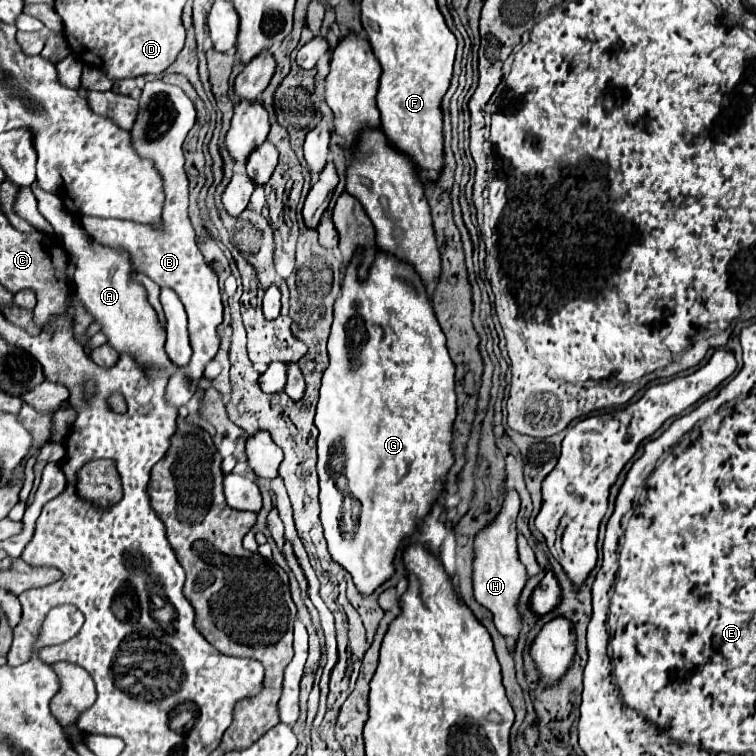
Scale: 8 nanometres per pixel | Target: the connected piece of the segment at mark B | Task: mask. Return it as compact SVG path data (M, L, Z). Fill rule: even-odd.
M147 81L139 97L139 115L131 129L131 143L139 157L153 161L155 169L163 179L165 203L161 213L161 225L153 227L135 221L101 217L81 217L81 225L97 243L129 253L131 267L135 271L145 273L159 287L169 287L179 295L189 317L189 339L193 347L193 357L185 365L185 375L193 377L193 381L199 381L203 377L205 365L215 357L219 349L217 325L223 321L223 303L217 285L217 275L205 263L195 243L195 231L187 215L189 179L187 173L183 175L183 141L195 125L195 117L195 105L181 87L169 85L165 81Z

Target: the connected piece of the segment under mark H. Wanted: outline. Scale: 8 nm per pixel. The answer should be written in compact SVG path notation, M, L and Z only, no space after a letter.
M507 479L503 481L503 487L505 487L505 497L503 497L501 511L495 515L495 519L487 527L483 527L475 535L473 587L475 587L475 599L493 613L493 621L495 621L495 627L499 629L499 633L503 637L517 639L519 629L521 629L521 619L515 609L515 603L527 581L527 573L517 557L517 543L515 543L515 537L517 537L515 519L519 513L521 499L519 499L519 493L515 491L515 487L511 487L507 483Z

